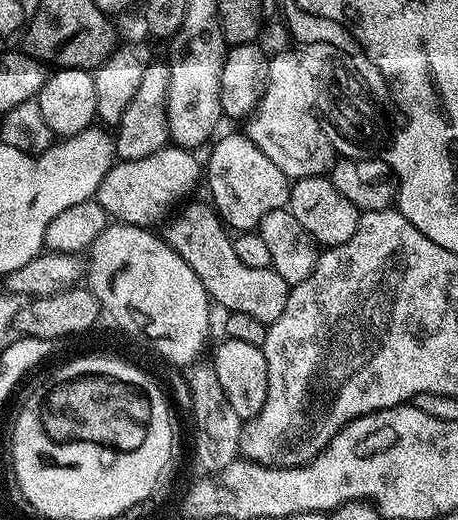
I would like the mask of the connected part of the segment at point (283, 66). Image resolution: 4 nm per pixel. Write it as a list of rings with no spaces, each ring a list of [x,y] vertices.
[[[280,51],[276,57],[270,58],[270,62],[267,89],[253,116],[246,122],[246,136],[251,138],[254,145],[261,147],[261,151],[265,151],[265,155],[269,155],[277,167],[281,167],[288,179],[324,176],[337,157],[331,150],[333,142],[327,137],[320,116],[309,105],[307,95],[299,93],[299,83],[293,83],[288,52]]]

